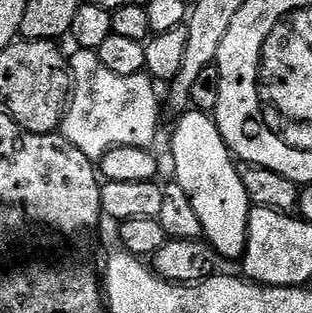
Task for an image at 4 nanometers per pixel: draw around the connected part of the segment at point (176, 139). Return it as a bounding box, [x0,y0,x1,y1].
[171,111,253,262]

